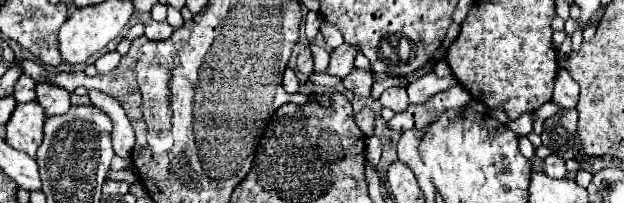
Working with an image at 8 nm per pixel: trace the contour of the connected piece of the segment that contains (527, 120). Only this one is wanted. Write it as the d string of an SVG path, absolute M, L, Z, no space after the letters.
M528 112L528 114L524 114L522 118L518 118L518 120L514 120L514 122L508 122L508 128L510 128L512 132L516 132L518 136L528 136L528 134L532 132L534 122L536 122L536 114L534 114L534 112Z

